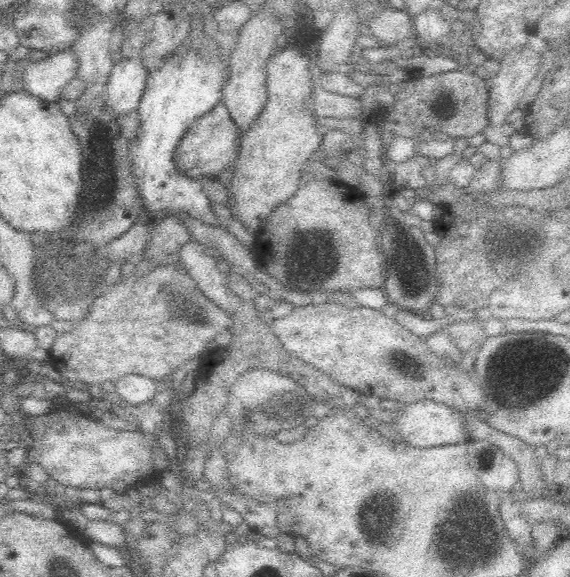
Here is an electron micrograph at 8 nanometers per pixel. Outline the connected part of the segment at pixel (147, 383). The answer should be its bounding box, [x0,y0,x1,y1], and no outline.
[114,374,160,405]

